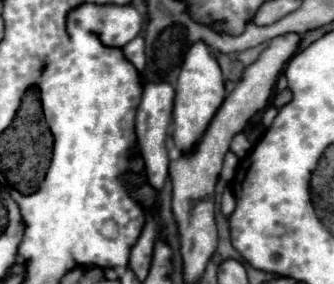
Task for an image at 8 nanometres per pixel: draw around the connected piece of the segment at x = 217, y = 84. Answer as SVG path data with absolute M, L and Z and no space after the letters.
M194 43L186 53L186 59L184 59L184 65L182 65L182 71L178 77L174 115L172 115L172 121L174 121L172 139L182 153L190 151L190 147L194 147L194 143L198 143L198 139L202 139L202 135L206 133L206 127L210 125L210 119L214 119L224 97L226 97L224 79L222 79L220 67L218 67L212 51L204 43Z

